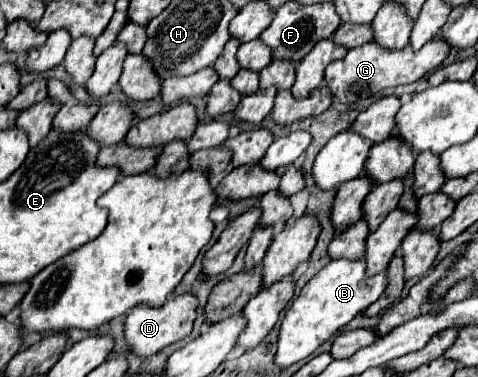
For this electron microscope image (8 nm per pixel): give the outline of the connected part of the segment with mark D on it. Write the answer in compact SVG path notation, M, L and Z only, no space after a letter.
M180 294L176 298L170 298L164 306L160 308L150 308L150 306L136 306L126 322L124 322L124 334L128 338L128 344L138 356L152 356L164 346L186 338L192 332L194 320L196 320L196 308L198 308L198 298L194 294Z

